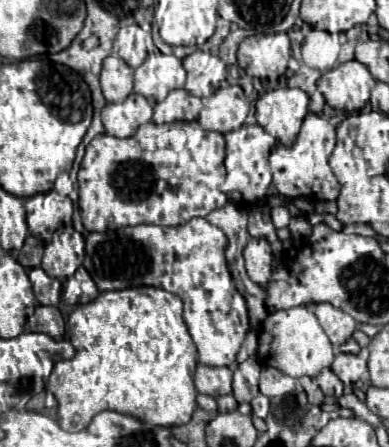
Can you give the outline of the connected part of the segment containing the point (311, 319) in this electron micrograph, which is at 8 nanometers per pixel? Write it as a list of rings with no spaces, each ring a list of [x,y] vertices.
[[[295,306],[289,310],[271,312],[261,326],[257,356],[263,364],[277,368],[291,378],[299,378],[299,376],[313,378],[323,368],[331,366],[331,362],[335,358],[333,346],[331,346],[327,334],[323,334],[319,320],[315,318],[315,314],[307,306]]]

